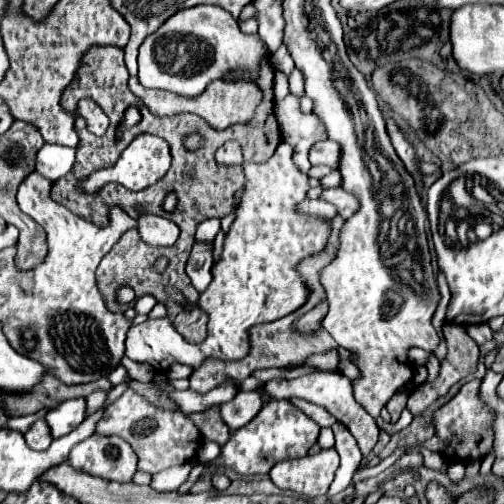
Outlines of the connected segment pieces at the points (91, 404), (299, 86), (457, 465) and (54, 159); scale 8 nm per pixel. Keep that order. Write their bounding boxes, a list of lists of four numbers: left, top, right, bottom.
[[85,391,107,417],[289,69,303,95],[447,462,466,483],[37,145,75,179]]

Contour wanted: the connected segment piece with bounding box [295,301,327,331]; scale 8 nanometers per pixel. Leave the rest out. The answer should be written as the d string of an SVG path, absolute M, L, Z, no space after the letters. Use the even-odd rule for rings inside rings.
M327 301L321 303L319 307L315 307L313 311L309 311L305 317L299 319L299 323L295 323L297 331L315 331L315 327L321 327L321 321L327 313Z

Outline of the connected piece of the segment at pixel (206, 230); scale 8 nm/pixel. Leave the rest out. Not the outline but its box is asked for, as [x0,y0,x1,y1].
[197,219,221,245]

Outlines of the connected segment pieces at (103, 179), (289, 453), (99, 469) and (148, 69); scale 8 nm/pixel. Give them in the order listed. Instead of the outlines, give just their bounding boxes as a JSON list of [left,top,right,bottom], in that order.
[[83,133,171,193],[213,399,321,475],[69,435,137,483],[139,5,267,95]]

